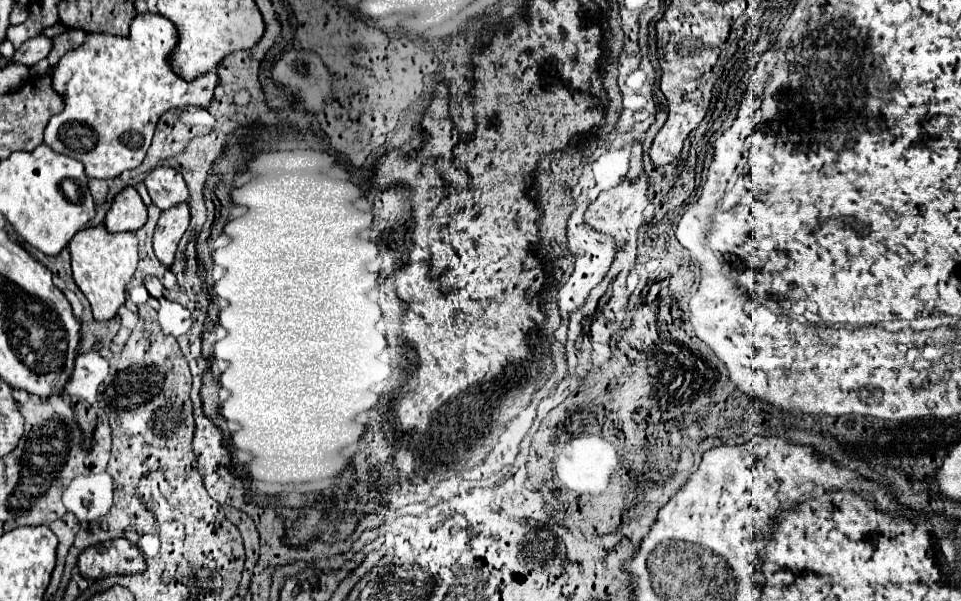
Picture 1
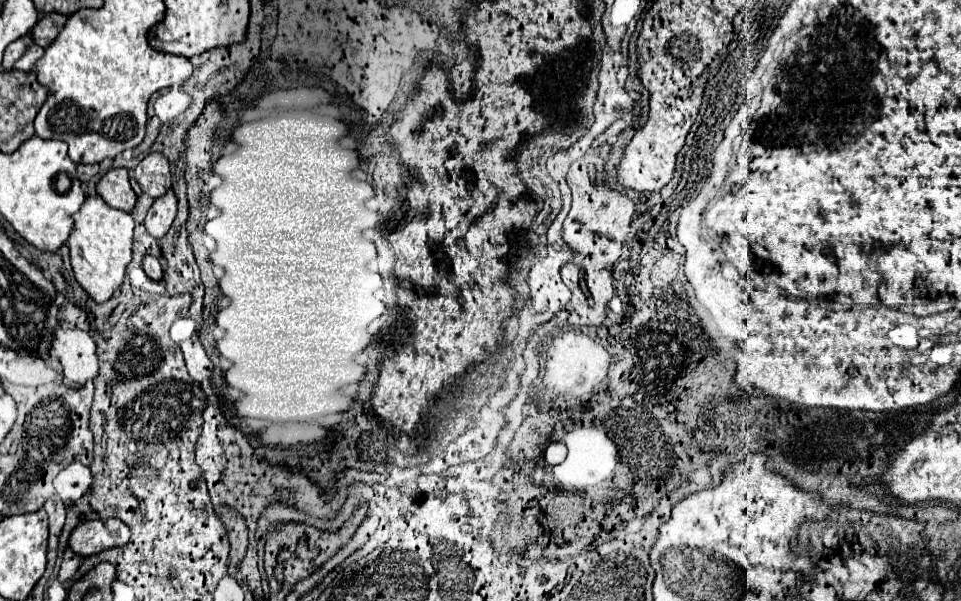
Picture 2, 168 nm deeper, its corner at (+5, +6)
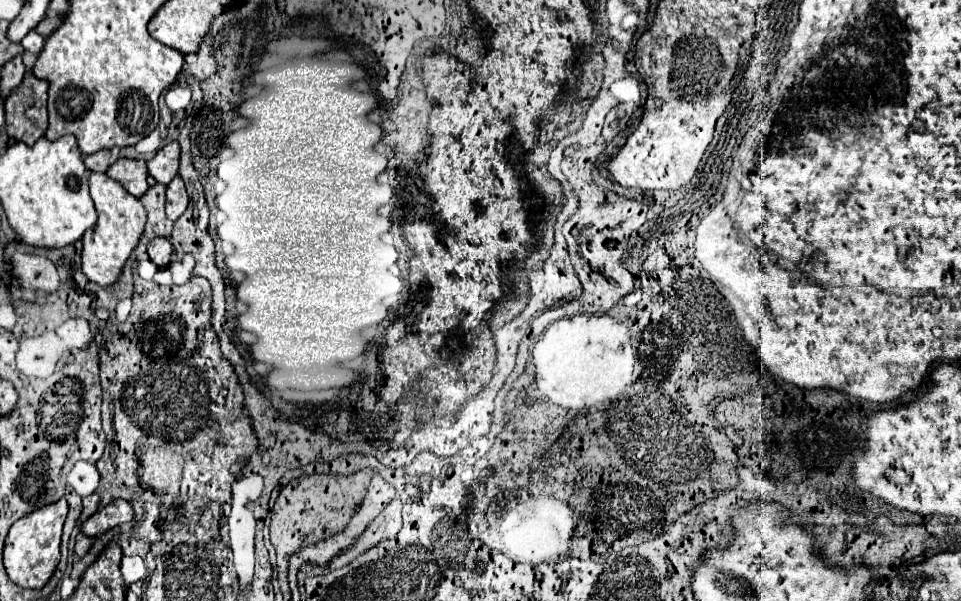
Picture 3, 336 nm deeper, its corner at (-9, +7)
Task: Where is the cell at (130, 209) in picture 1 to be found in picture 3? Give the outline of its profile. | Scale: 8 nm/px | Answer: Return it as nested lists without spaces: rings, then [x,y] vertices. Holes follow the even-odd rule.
[[[118,158],[108,170],[106,174],[110,178],[116,178],[118,182],[124,182],[124,188],[140,198],[146,190],[148,190],[148,170],[146,170],[146,162],[144,160],[130,160],[130,158]]]

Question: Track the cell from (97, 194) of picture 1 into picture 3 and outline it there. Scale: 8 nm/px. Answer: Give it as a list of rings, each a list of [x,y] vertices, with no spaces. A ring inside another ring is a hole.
[[[98,150],[96,154],[84,156],[84,164],[88,170],[106,172],[106,168],[110,166],[110,150]]]

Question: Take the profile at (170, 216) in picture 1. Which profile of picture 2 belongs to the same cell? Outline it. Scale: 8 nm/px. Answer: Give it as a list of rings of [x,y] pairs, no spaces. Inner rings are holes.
[[[168,191],[166,195],[154,199],[154,205],[150,207],[146,221],[144,221],[148,233],[154,239],[162,239],[168,233],[168,229],[172,227],[176,213],[178,213],[178,203],[176,203],[174,191]]]

